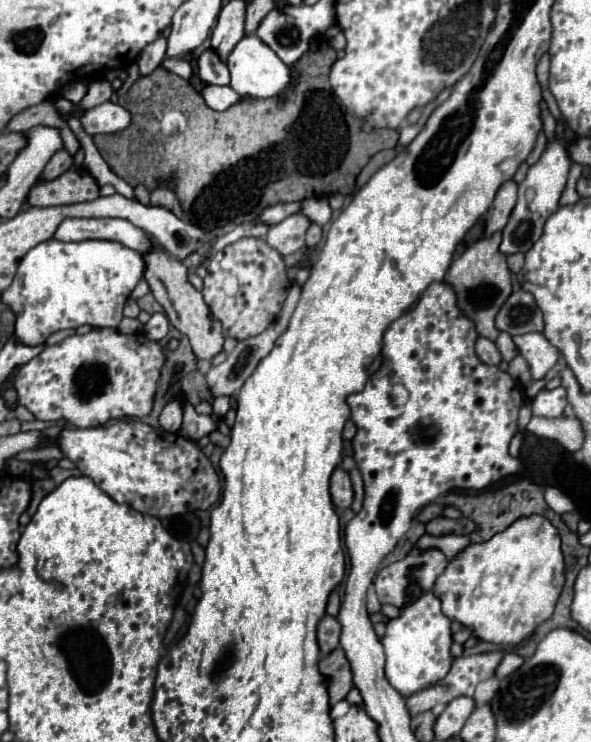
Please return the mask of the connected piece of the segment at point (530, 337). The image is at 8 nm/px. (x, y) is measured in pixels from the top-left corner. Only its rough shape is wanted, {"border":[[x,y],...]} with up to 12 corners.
{"border":[[542,332],[514,338],[534,380],[560,360]]}

